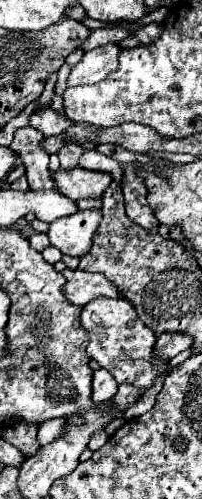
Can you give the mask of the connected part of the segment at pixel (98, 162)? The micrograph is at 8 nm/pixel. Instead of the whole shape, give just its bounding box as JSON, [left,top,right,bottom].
[80,151,122,185]

